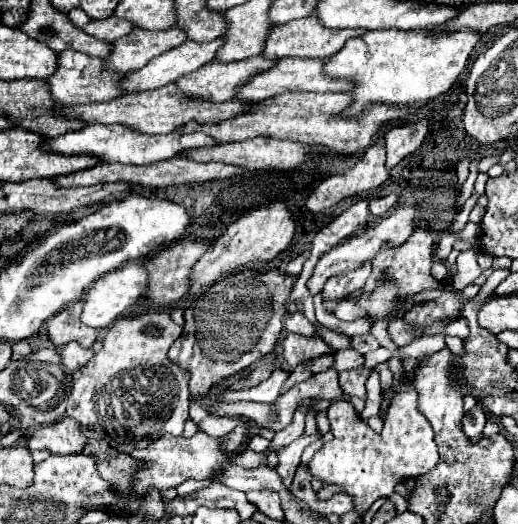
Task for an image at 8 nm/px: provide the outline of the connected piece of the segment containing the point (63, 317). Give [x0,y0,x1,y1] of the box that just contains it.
[48,301,98,347]

